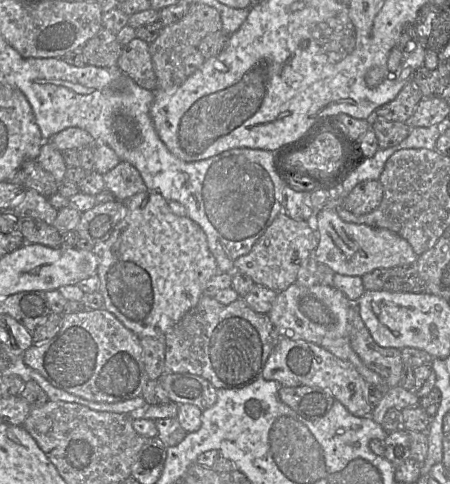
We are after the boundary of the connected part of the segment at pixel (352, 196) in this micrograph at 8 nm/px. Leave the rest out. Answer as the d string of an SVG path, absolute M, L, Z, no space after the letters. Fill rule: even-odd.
M365 180L358 183L344 197L343 206L355 215L364 215L375 210L383 199L383 186L379 180Z

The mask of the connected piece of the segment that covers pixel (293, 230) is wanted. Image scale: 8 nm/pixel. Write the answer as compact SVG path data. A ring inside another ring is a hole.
M281 212L266 229L264 234L256 241L251 251L236 259L234 271L249 276L255 285L261 285L275 292L281 292L294 284L306 261L313 257L318 245L318 231L313 230L313 222L295 220Z

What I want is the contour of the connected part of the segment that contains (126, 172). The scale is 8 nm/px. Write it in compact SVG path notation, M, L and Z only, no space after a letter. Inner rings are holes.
M121 161L115 168L104 174L103 178L106 189L119 201L125 201L148 190L139 171L125 161Z

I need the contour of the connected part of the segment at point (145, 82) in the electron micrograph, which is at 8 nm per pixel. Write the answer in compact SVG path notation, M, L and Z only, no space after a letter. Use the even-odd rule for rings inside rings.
M135 38L124 46L117 66L140 87L151 91L157 90L157 77L152 64L150 46L144 40Z

